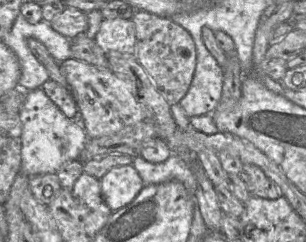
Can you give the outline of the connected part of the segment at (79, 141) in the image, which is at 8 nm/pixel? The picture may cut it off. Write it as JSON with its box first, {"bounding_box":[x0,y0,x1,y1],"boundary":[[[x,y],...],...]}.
{"bounding_box":[20,88,89,177],"boundary":[[[42,88],[26,93],[20,108],[21,172],[28,177],[57,173],[67,162],[77,160],[89,138],[79,120],[67,118]]]}

